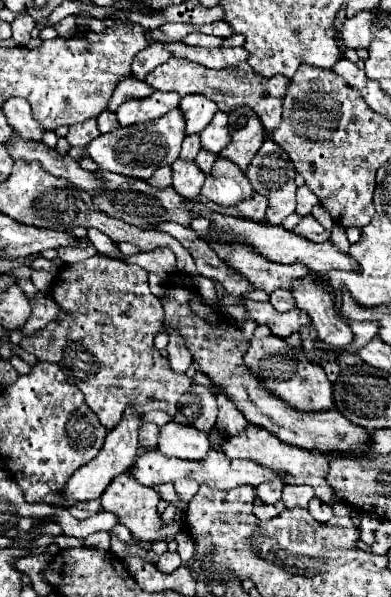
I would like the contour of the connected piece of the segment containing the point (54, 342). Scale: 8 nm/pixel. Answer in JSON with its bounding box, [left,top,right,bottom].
[20,256,192,430]

